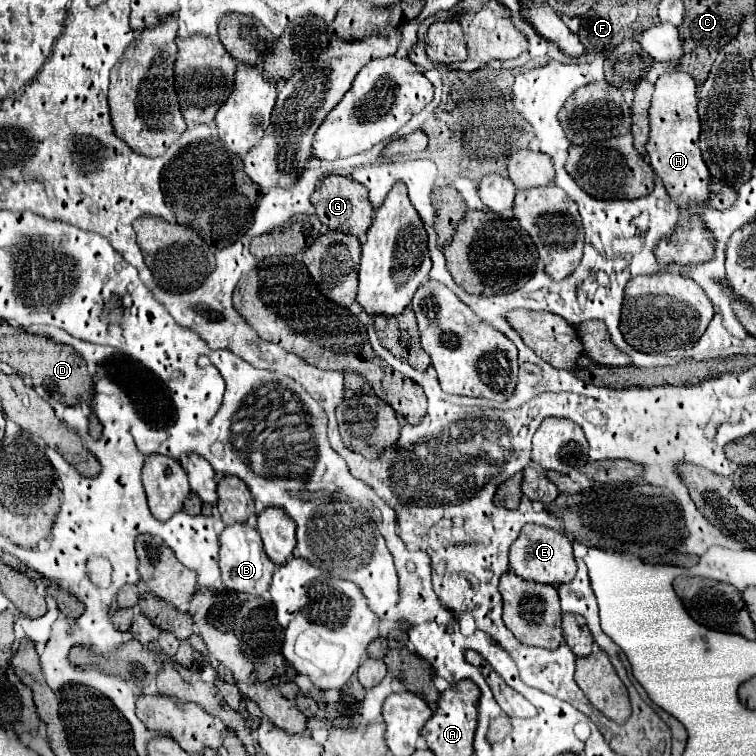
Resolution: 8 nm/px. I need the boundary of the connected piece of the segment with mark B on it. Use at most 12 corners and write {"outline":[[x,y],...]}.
{"outline":[[247,524],[221,532],[223,584],[263,596],[275,564]]}

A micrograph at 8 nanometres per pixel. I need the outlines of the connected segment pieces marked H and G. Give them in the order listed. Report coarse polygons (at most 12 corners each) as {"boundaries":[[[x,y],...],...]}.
{"boundaries":[[[661,74],[649,106],[651,168],[681,204],[709,198],[697,86]],[[325,178],[311,196],[329,228],[363,238],[373,208],[353,178]]]}

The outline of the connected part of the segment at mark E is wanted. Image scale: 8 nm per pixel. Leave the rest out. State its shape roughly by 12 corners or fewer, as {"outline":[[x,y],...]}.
{"outline":[[527,524],[509,548],[523,580],[567,584],[577,572],[571,540]]}

